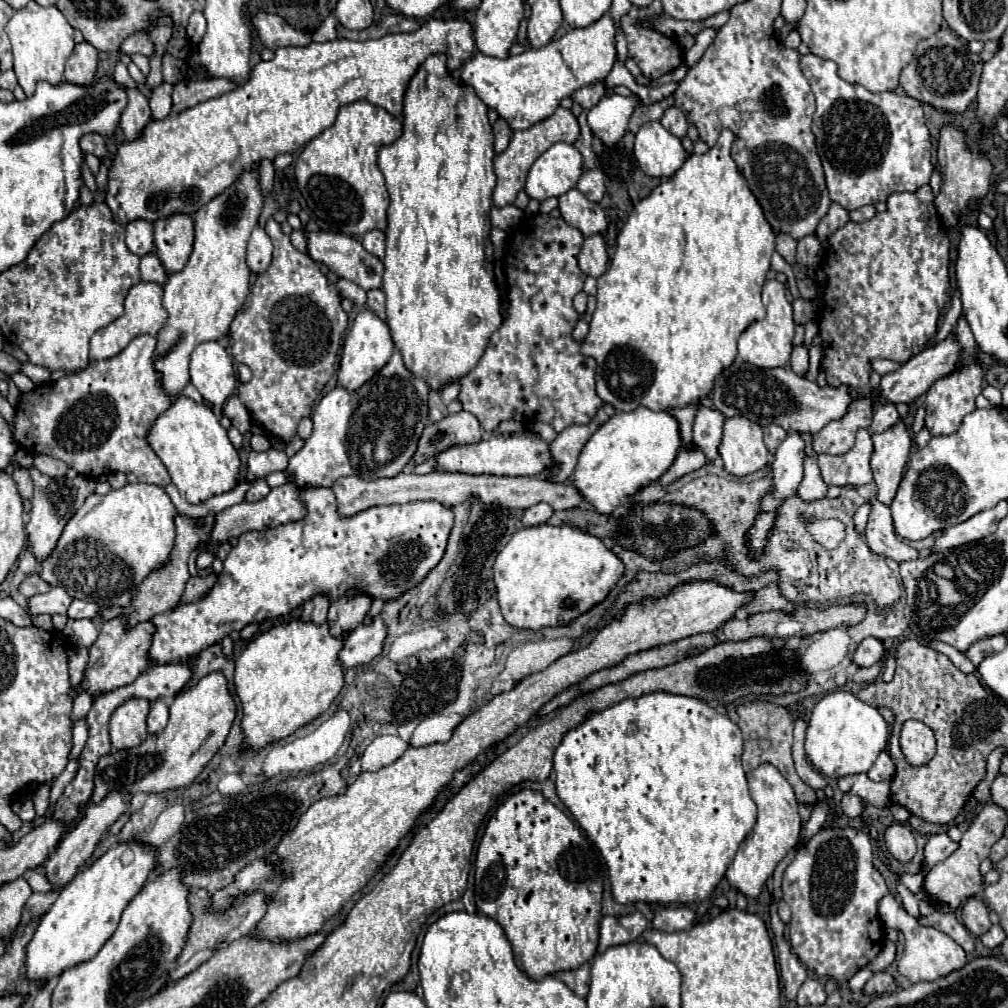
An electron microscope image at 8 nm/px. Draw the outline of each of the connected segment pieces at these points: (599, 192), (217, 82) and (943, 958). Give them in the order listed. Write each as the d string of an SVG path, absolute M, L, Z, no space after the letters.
M594 168L594 170L586 170L580 180L578 180L578 190L592 202L600 202L604 192L606 192L605 186L606 176L599 168Z
M208 78L202 82L180 82L180 84L176 84L172 110L180 112L180 110L190 108L198 102L232 92L234 88L238 88L238 84L234 80L228 80L228 78Z
M886 894L880 902L878 902L878 916L882 920L884 926L888 928L894 928L898 932L902 932L904 936L904 954L898 962L898 972L908 978L912 984L916 982L922 982L922 980L936 980L936 978L942 978L942 976L948 976L950 972L962 968L962 964L968 962L966 958L966 952L950 938L946 936L944 932L938 932L934 928L924 928L918 924L918 920L914 916L910 916L900 904L898 900L892 896L892 894Z

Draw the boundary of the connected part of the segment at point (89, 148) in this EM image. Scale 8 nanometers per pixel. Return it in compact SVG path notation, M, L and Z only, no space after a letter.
M88 132L80 138L80 148L82 152L92 152L96 154L98 158L106 160L106 164L110 164L110 158L108 158L108 150L106 150L106 144L104 144L104 138L96 132Z

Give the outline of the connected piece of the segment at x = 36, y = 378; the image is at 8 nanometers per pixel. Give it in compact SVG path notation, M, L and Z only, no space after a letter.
M24 362L22 374L26 374L38 386L50 382L50 370L48 368L42 368L42 366L36 366L36 364L30 364L30 362Z

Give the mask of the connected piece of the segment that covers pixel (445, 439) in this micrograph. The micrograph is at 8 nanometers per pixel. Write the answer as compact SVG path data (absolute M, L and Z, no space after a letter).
M458 412L442 418L440 422L432 422L424 428L418 448L408 462L410 466L422 464L430 458L436 458L442 454L446 448L452 446L462 446L462 444L476 444L482 440L482 428L478 420L470 412Z

